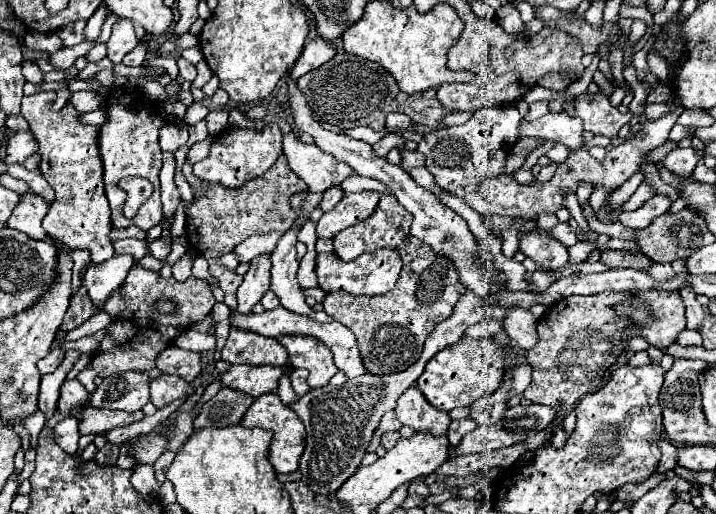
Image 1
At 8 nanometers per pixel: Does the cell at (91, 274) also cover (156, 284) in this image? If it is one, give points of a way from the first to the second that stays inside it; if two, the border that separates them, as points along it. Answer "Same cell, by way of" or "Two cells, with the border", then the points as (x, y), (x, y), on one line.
Two cells, with the border (84, 283), (93, 304), (102, 307), (109, 294), (112, 294), (123, 285), (129, 270), (134, 266), (134, 258), (131, 255), (114, 255)

